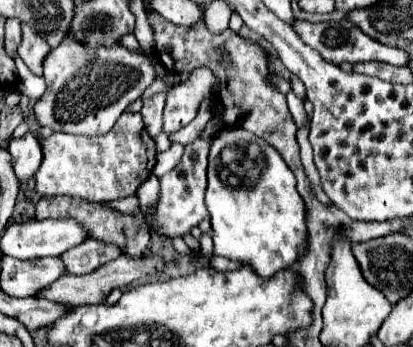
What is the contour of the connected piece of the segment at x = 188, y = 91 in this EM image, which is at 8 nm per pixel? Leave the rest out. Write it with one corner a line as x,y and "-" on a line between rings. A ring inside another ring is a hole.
196,69
190,73
188,81
172,85
166,91
164,131
172,133
188,125
196,117
200,103
214,95
214,87
214,75
210,75
206,69

